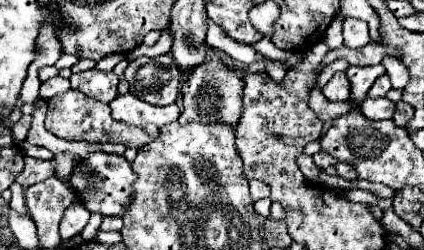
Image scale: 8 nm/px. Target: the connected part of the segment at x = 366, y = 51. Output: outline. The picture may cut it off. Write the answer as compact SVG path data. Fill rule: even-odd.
M369 44L361 50L349 50L347 46L341 46L337 50L329 50L329 54L323 58L323 64L327 66L335 58L345 58L353 66L373 66L373 64L379 64L385 54L389 54L387 46L377 46L377 44Z

